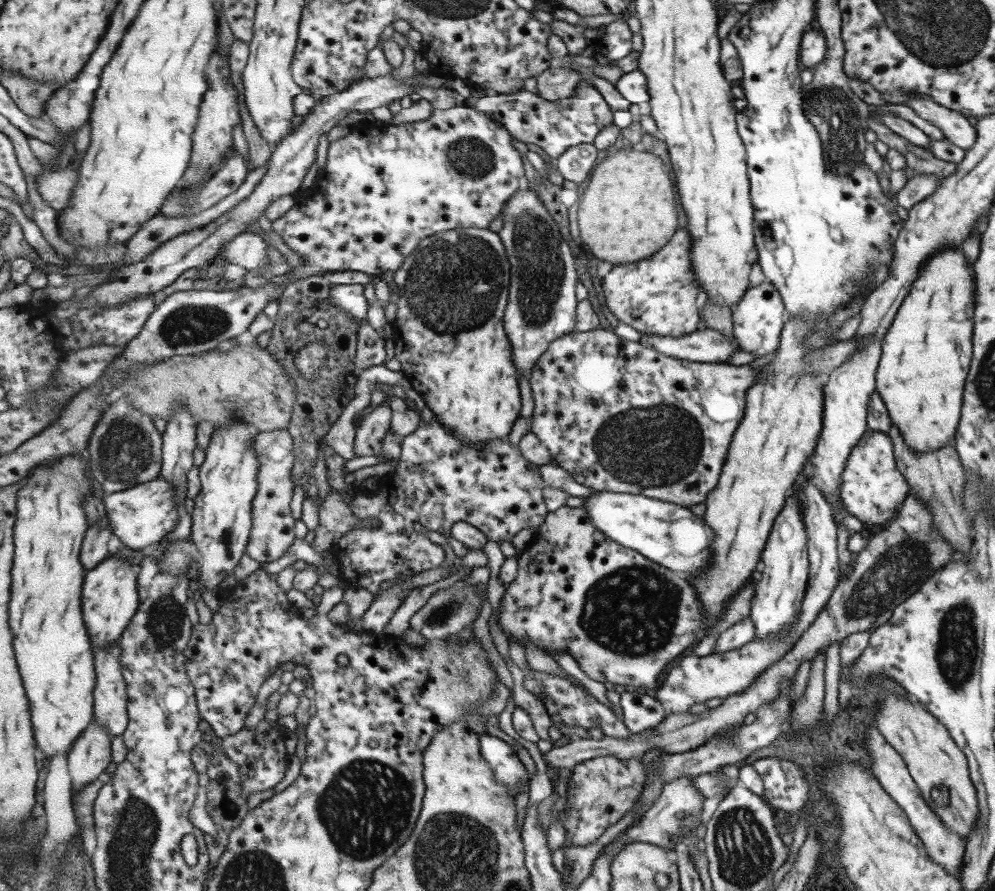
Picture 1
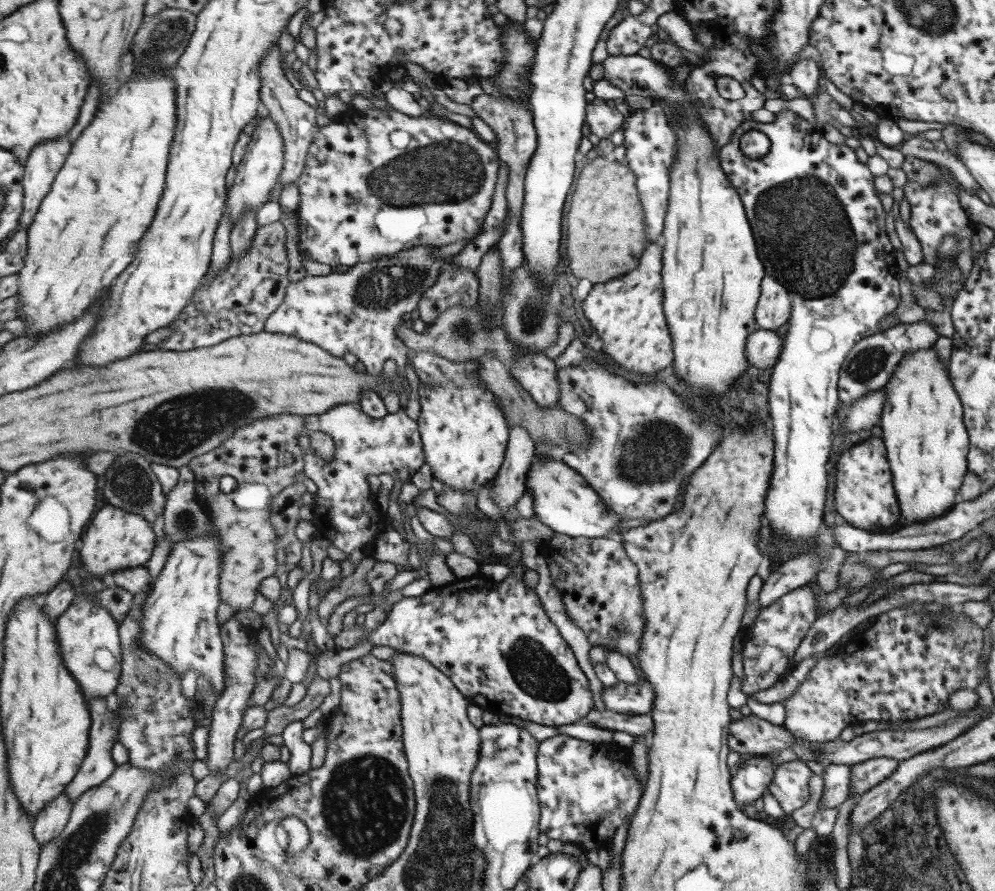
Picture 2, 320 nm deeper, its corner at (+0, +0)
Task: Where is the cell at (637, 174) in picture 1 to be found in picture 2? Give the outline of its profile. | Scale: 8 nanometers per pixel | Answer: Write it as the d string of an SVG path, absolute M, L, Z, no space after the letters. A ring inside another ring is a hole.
M605 155L585 164L577 176L565 222L565 254L567 266L573 270L571 274L594 285L633 270L645 244L641 220L641 204L637 200L635 179L628 165L621 165L613 158L609 160Z

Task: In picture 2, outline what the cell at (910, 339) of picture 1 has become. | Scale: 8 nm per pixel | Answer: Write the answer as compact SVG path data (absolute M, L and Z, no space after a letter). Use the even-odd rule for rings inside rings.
M932 346L904 354L883 392L885 401L877 425L901 517L905 524L931 521L958 501L957 492L967 472L968 435L962 420L963 407Z

